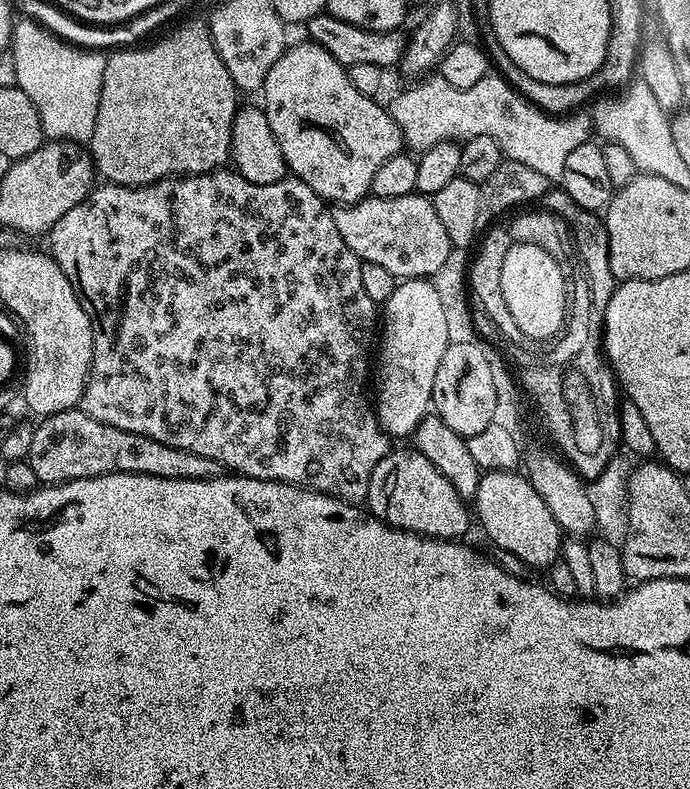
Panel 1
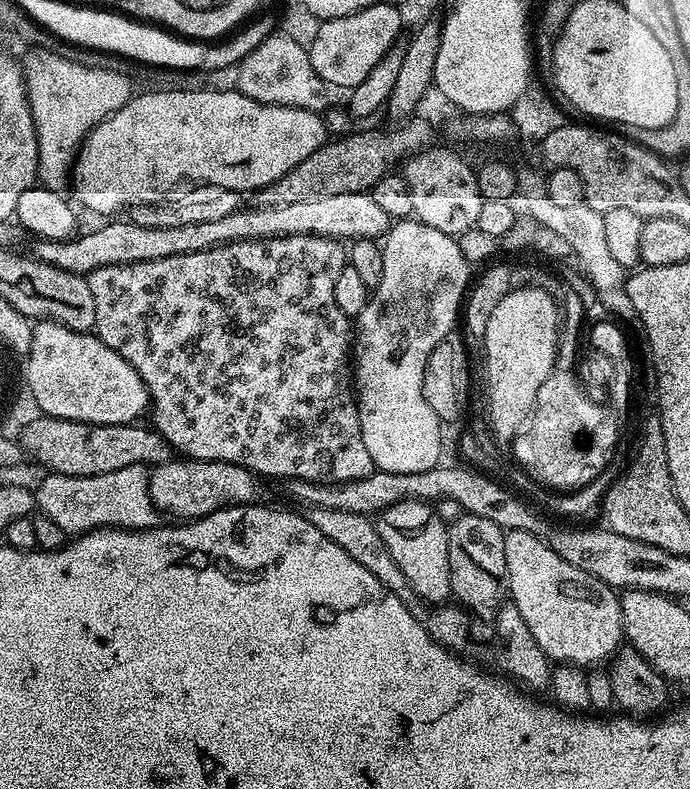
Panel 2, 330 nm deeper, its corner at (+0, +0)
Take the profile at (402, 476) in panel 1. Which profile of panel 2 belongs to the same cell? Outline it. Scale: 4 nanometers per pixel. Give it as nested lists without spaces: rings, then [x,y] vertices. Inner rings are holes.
[[[403,500],[379,513],[375,522],[382,542],[386,542],[386,550],[390,550],[394,562],[398,562],[398,570],[406,574],[406,582],[410,582],[425,605],[445,603],[452,596],[448,525],[441,520],[435,507],[426,500]]]

